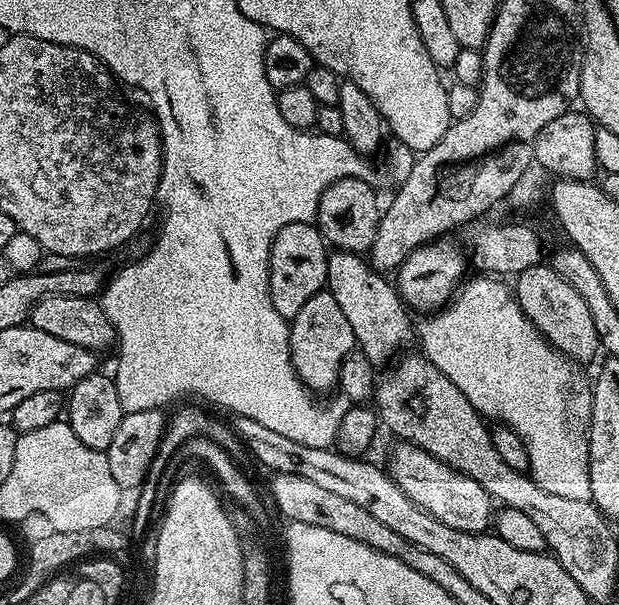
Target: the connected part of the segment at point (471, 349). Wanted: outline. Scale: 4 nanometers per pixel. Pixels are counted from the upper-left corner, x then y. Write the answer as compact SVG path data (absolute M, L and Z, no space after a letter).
M486 274L479 277L479 280L467 279L451 303L427 315L430 317L422 325L417 325L417 343L422 343L421 351L426 359L448 374L456 386L460 386L468 402L472 402L472 406L483 417L491 421L498 420L494 422L514 432L530 430L526 449L538 455L538 468L550 468L550 472L538 472L538 476L542 476L542 480L550 480L550 476L554 476L554 494L590 500L592 482L588 474L588 425L591 381L588 376L586 380L575 361L563 352L557 352L542 332L536 330L534 323L523 314L517 295L511 289L509 292L501 279Z

